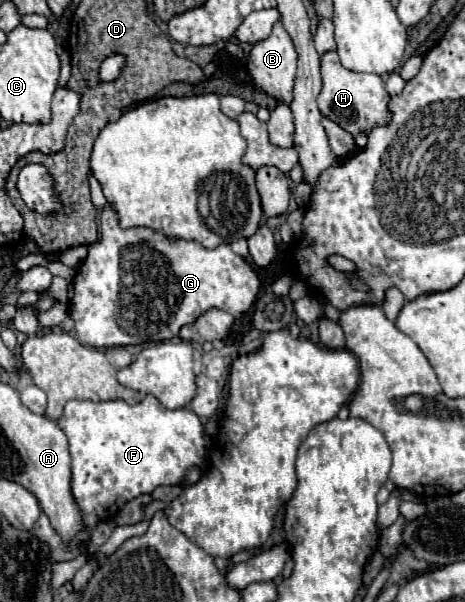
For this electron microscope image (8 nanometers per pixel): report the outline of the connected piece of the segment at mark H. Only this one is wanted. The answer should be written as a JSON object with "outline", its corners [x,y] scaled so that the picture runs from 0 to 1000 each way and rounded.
{"outline":[[[699,85],[690,91],[690,128],[695,128],[695,145],[682,161],[686,184],[695,194],[738,211],[746,221],[768,224],[772,218],[798,218],[806,208],[824,208],[841,198],[832,181],[837,158],[815,125],[746,118],[729,101],[725,85]]]}

